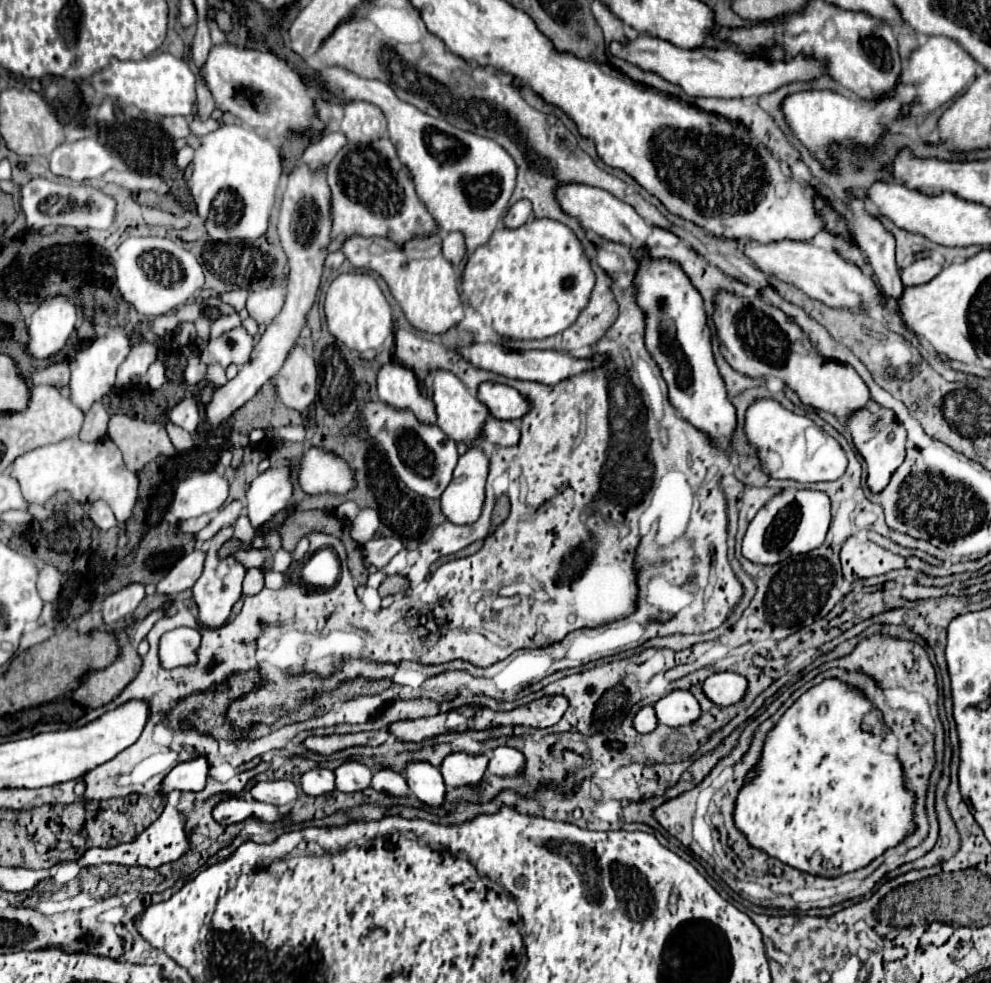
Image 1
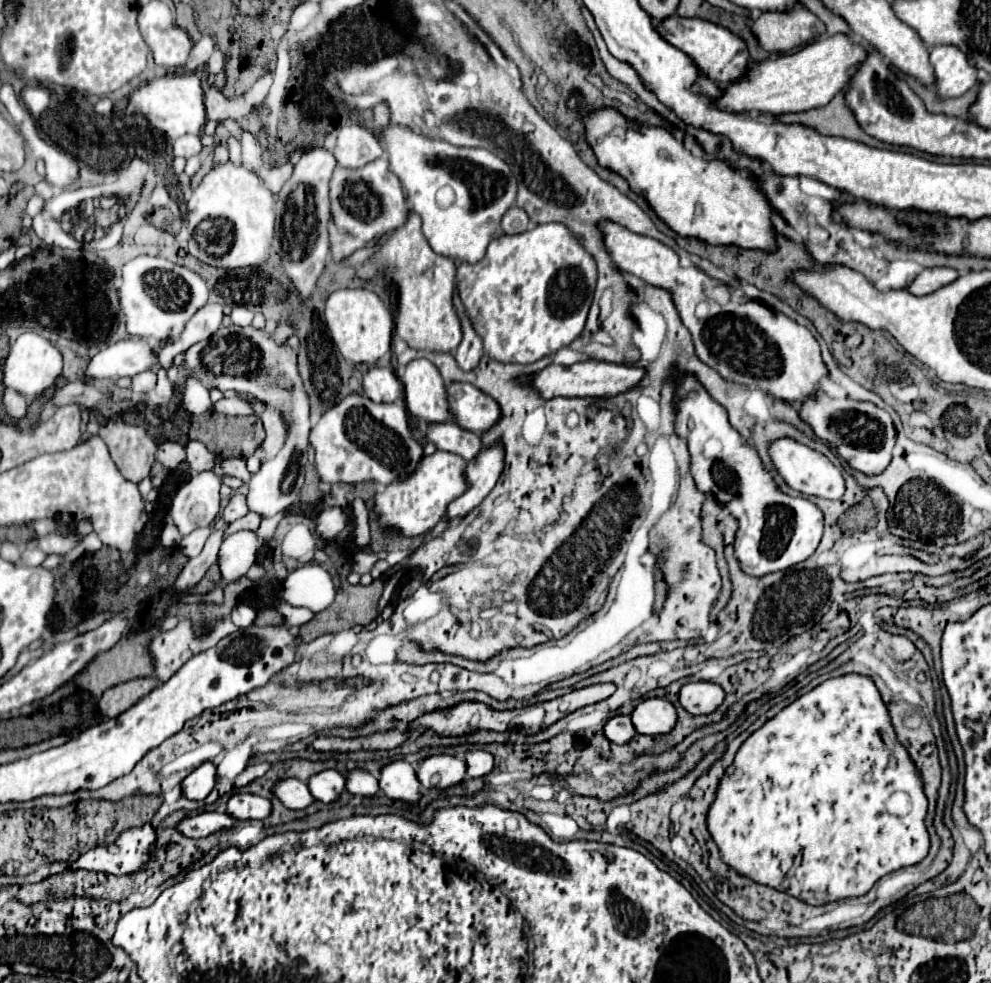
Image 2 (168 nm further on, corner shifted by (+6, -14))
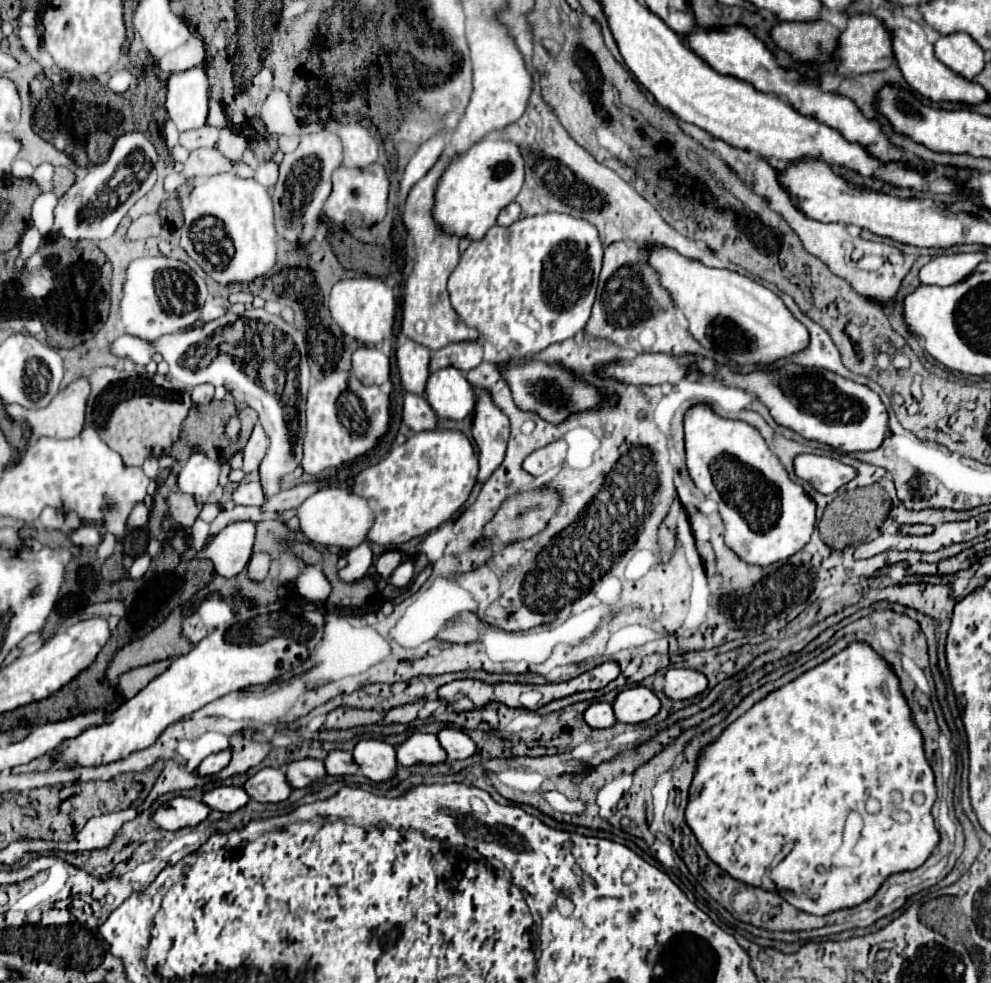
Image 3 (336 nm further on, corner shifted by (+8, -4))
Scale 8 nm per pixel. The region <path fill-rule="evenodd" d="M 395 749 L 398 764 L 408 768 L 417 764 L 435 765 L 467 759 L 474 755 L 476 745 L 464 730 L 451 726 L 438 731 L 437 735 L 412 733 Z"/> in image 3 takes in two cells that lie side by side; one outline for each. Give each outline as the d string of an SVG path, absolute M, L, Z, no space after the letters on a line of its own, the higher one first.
M455 726L438 731L436 738L440 747L446 751L447 763L467 759L475 753L476 745L474 741L464 730L455 728Z
M412 733L404 743L395 747L396 760L403 768L417 764L435 765L447 760L446 751L438 744L435 734Z

